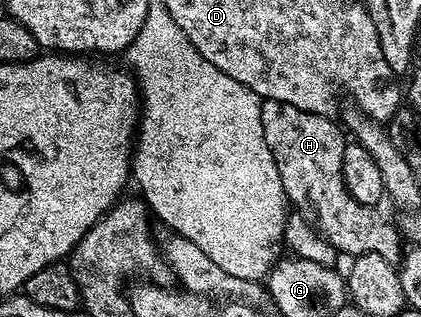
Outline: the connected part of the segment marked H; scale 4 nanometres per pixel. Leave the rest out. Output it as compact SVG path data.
M266 99L261 102L260 108L264 140L274 157L274 165L278 167L278 177L282 179L282 189L289 204L293 208L309 207L316 231L341 256L378 253L378 257L386 257L386 261L399 264L402 258L399 230L393 224L391 227L376 207L354 201L346 189L342 177L345 132L339 126L336 128L329 116L306 113L306 109L294 109L294 105L286 105L282 101Z

